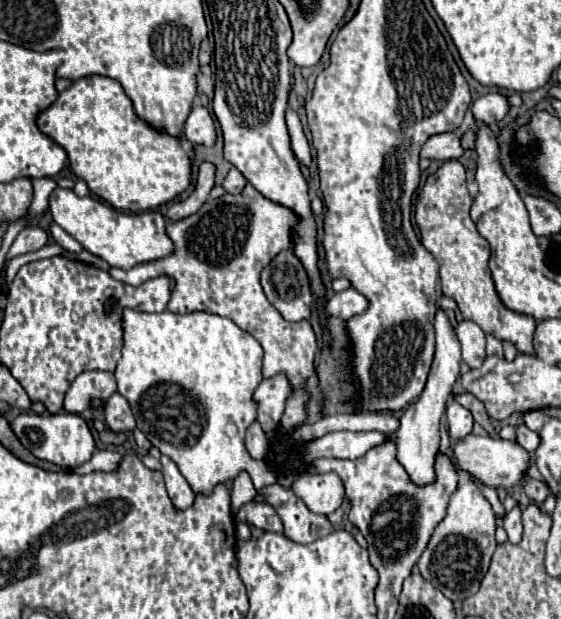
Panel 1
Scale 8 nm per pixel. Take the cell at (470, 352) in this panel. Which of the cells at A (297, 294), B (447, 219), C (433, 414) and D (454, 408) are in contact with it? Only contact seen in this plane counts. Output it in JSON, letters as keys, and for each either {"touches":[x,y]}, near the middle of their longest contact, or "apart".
{"A":"apart","B":{"touches":[476,324]},"C":{"touches":[458,342]},"D":"apart"}

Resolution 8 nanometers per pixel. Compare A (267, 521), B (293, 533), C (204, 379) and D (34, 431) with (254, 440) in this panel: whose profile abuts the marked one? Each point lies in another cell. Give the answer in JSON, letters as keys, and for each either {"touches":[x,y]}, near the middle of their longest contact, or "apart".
{"A":"apart","B":"apart","C":{"touches":[245,446]},"D":"apart"}

